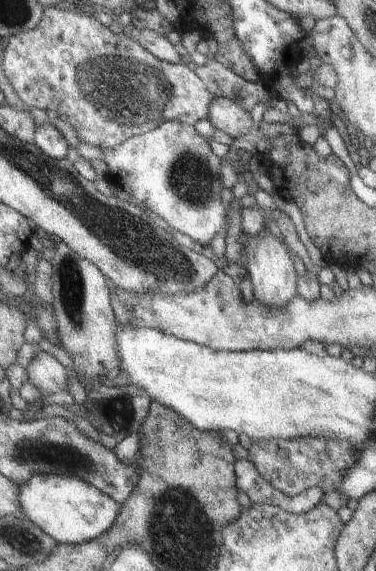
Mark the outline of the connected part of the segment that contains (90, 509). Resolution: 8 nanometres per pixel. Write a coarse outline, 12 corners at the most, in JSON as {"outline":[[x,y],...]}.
{"outline":[[70,473],[18,485],[22,516],[58,544],[112,527],[121,508]]}

